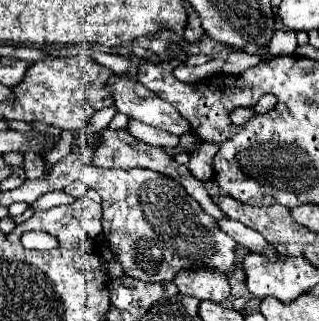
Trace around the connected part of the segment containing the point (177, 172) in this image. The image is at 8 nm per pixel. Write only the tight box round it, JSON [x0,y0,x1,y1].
[91,128,227,220]

